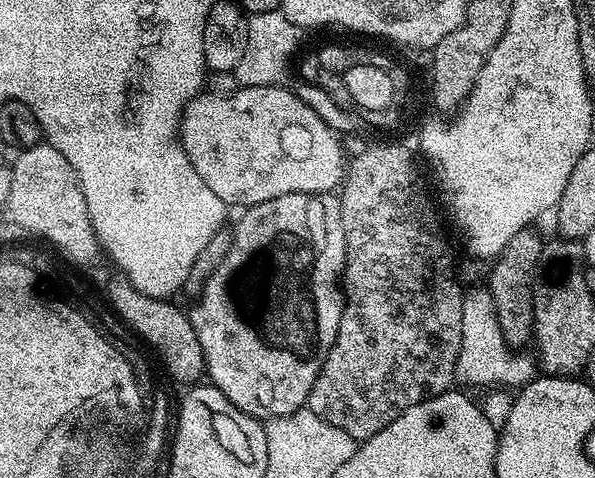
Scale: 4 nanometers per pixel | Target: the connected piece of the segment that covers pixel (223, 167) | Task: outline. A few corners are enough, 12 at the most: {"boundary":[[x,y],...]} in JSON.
{"boundary":[[295,91],[184,108],[178,137],[225,206],[335,193],[341,137]]}

